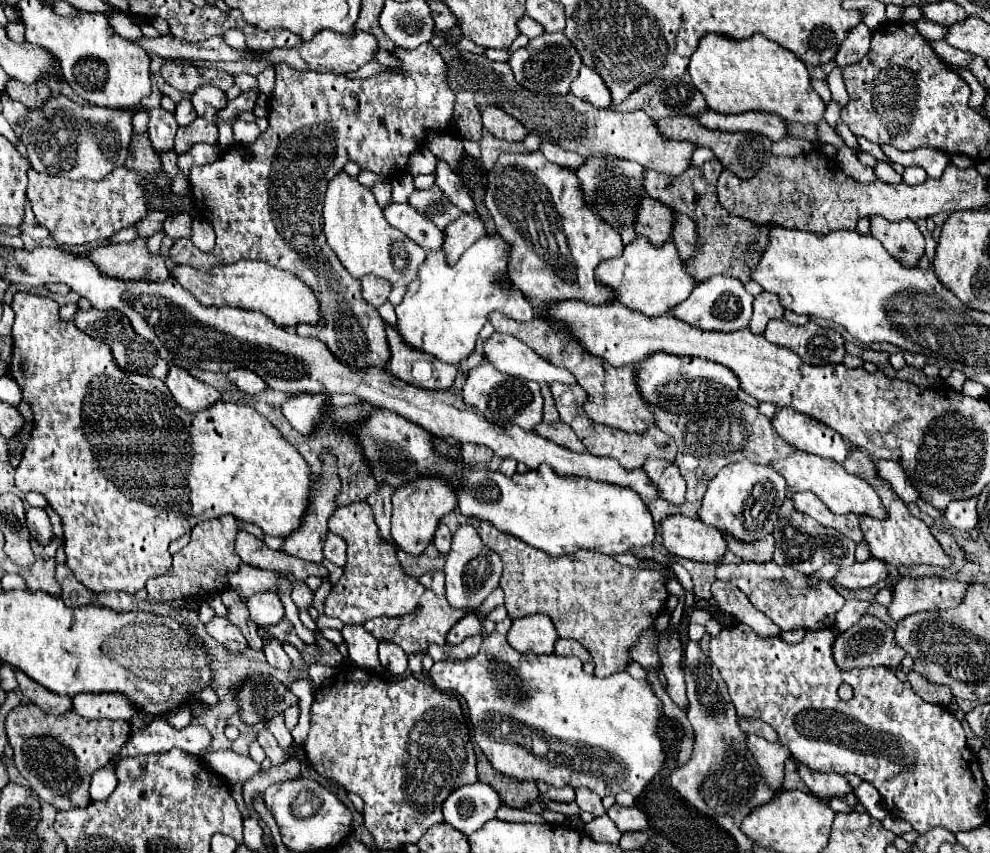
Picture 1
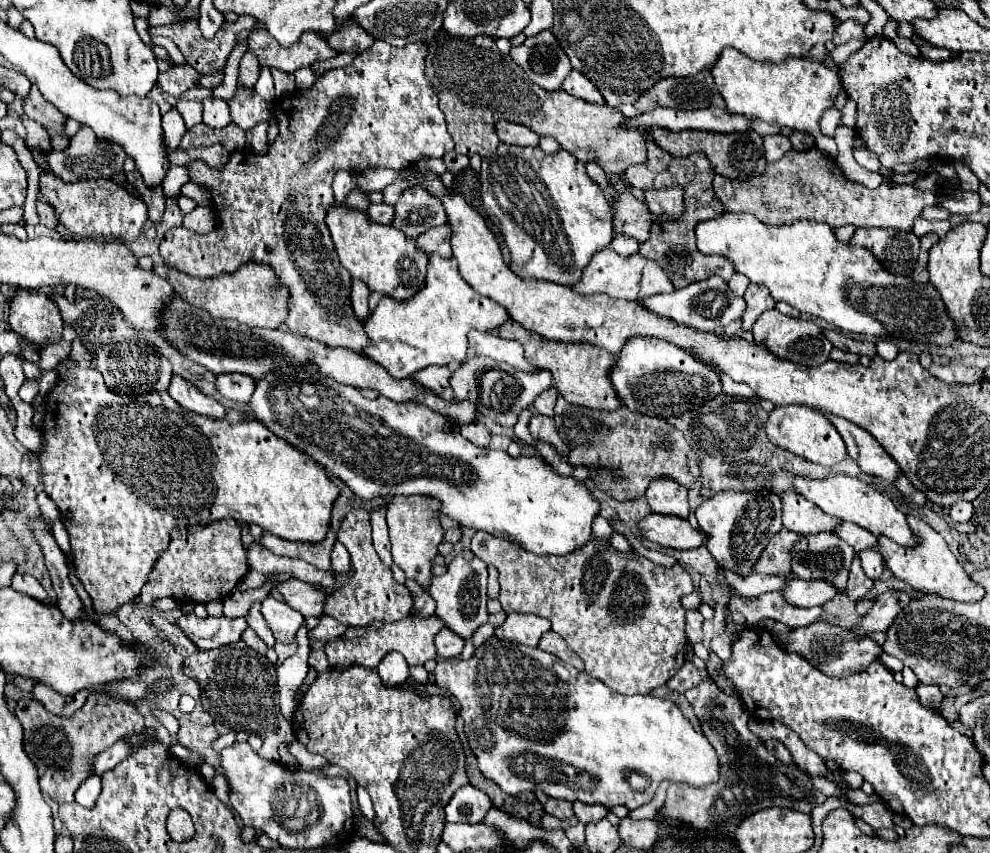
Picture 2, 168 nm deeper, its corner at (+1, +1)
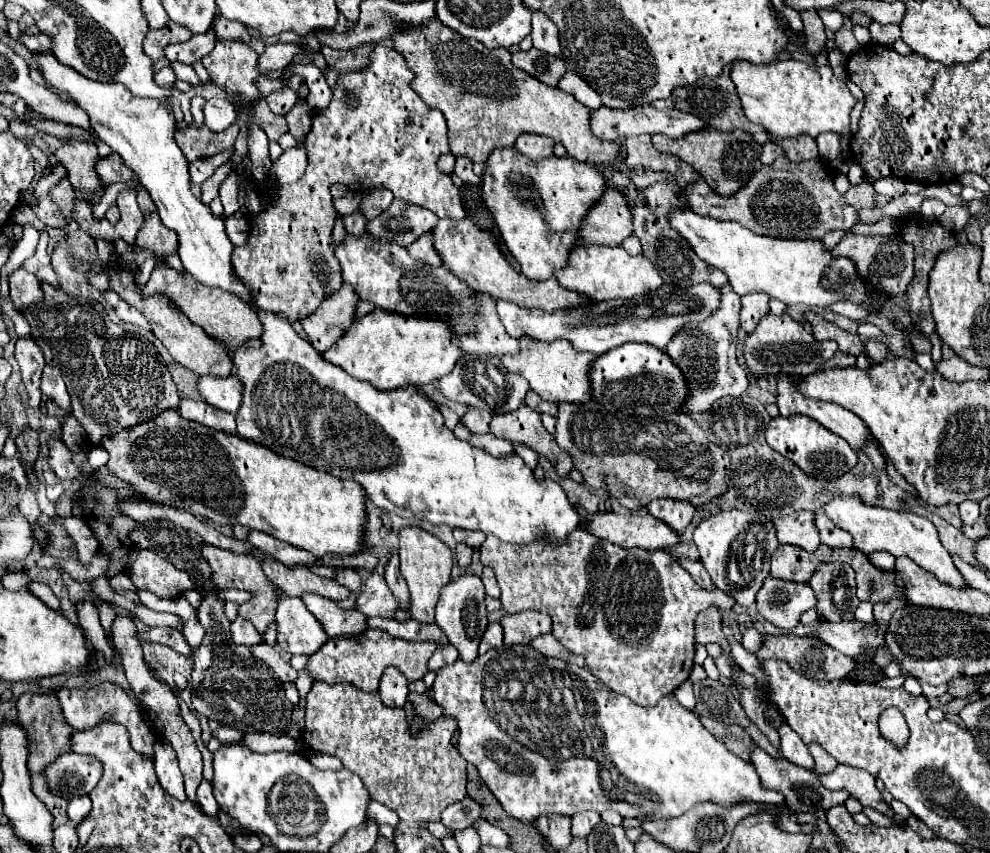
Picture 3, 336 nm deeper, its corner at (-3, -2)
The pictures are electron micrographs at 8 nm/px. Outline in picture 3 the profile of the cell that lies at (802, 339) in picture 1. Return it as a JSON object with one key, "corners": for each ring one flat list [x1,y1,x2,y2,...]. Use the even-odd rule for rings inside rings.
{"corners":[[766,315,760,319,754,333,748,335,744,343,744,357,754,375,776,375,788,373,806,377,816,373,824,361,828,361,836,353,838,345,834,341,818,341,810,331,804,329,802,323,794,321,790,315]]}

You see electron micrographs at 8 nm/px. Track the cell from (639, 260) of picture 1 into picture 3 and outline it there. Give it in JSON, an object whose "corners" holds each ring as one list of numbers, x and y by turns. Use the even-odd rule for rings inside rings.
{"corners":[[574,247,566,269,556,273,562,287,588,295,596,301,626,299,634,295,646,295,662,287,662,277,656,273,652,263,644,255,630,257,622,247]]}

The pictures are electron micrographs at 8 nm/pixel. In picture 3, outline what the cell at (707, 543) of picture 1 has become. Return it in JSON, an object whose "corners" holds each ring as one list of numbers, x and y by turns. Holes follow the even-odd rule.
{"corners":[[604,513,604,515,592,515,592,521,588,525,580,521,580,527,624,549,640,547,640,549,656,551,680,543,680,535,664,521,652,515]]}

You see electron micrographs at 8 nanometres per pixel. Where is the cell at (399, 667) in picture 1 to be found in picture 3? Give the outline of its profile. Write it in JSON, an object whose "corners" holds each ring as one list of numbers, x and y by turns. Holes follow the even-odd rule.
{"corners":[[388,667,382,675,378,693,382,695,382,701,390,707,402,707,408,697,408,679,398,671,396,667]]}

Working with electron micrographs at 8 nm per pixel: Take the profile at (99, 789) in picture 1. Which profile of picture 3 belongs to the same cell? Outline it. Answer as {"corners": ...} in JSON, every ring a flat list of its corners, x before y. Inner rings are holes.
{"corners":[[82,795,82,797,74,797,68,805,68,817,72,823,78,823,80,819,84,819,90,813,90,797]]}

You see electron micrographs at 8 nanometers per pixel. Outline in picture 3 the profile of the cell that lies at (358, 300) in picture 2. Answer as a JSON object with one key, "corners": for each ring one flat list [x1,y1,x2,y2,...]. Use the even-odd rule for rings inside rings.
{"corners":[[344,283,340,291,332,295,332,299,326,299,322,303,316,315,310,315,302,321,302,327,318,353,324,353,332,343,336,343,338,337,342,337,354,325,358,303,360,297,354,287]]}

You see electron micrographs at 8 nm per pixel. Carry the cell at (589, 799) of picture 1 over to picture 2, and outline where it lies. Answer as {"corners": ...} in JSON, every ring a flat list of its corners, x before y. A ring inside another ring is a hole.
{"corners":[[574,802,572,806,574,810,574,816,578,818,578,822,582,824,590,824,590,822,596,822,596,820,602,820,606,818,606,808,600,806,600,804,594,804,594,806,588,806,588,804,582,804,582,802]]}

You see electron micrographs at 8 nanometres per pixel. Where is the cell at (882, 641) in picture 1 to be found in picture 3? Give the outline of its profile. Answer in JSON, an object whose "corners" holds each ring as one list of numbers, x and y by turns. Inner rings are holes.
{"corners":[[768,635,766,641,762,643,760,651,756,653,756,657,760,661,784,659,786,663,790,663,790,667,794,667,794,671,798,671,800,675,810,677,810,679,844,679,844,677,848,677,850,671,854,671,858,667,858,661,854,661,852,657,840,655,840,651,834,651,824,641,820,641,816,637,798,637,798,635]]}

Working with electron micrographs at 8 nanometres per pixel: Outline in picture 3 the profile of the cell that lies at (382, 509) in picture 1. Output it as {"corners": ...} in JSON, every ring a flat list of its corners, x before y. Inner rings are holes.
{"corners":[[388,553,388,563,384,567,384,577,386,577,386,583,388,583,390,591,400,601,400,609,404,609,408,605,410,593,408,593,408,585,404,581,404,577,400,575,400,569,398,569,398,553]]}

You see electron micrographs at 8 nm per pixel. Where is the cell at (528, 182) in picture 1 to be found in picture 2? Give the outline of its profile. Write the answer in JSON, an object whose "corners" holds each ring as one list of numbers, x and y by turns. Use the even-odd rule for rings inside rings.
{"corners":[[500,144,492,156,482,160,480,184,484,212,500,228,512,254,510,268,520,278,538,278,572,286,580,280,582,268,592,260,592,254,606,248,614,238,610,204,606,202,600,186,586,174,584,162,576,160,566,150,544,154,540,148]]}

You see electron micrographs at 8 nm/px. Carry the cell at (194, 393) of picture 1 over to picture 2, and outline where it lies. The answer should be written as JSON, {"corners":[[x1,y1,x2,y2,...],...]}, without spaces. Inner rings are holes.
{"corners":[[180,376,172,378,172,384,168,388,168,394,186,410,202,414,202,416,210,416,210,418,224,418,226,416,226,408,216,402,214,398,204,396,194,384,186,382]]}

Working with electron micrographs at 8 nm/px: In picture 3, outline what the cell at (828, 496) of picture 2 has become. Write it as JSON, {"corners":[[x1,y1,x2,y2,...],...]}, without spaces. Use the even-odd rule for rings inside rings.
{"corners":[[836,495,830,503,822,505,820,511,830,521,834,521,840,529,850,531,854,535,854,547,864,551,866,555,870,555,872,551,888,551,894,557,908,555,920,567,934,573,940,581,950,583,954,587,964,587,966,585,960,571,956,569,950,553,940,543,940,537,938,537,938,531,936,531,934,523,928,521,926,517,920,517,920,515,914,515,914,513,908,513,908,511,872,507,872,505,864,503,858,495,850,495,850,497]]}

